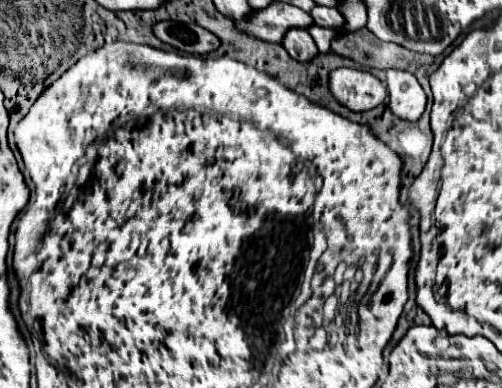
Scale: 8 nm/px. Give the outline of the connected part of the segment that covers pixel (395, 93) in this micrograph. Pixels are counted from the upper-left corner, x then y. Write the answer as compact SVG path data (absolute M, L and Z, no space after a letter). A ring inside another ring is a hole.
M386 71L386 85L390 95L390 109L396 117L406 121L418 121L426 107L426 93L408 71Z

